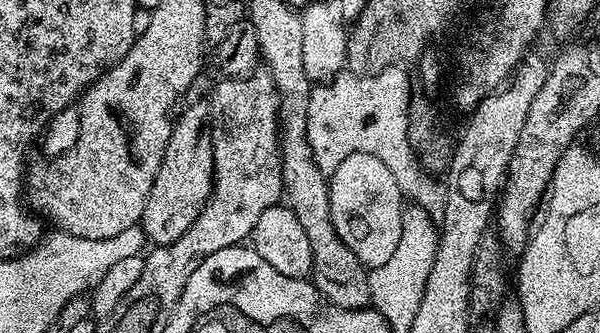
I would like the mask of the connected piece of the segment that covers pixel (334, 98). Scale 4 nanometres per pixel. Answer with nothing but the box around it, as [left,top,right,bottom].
[307,66,447,221]

